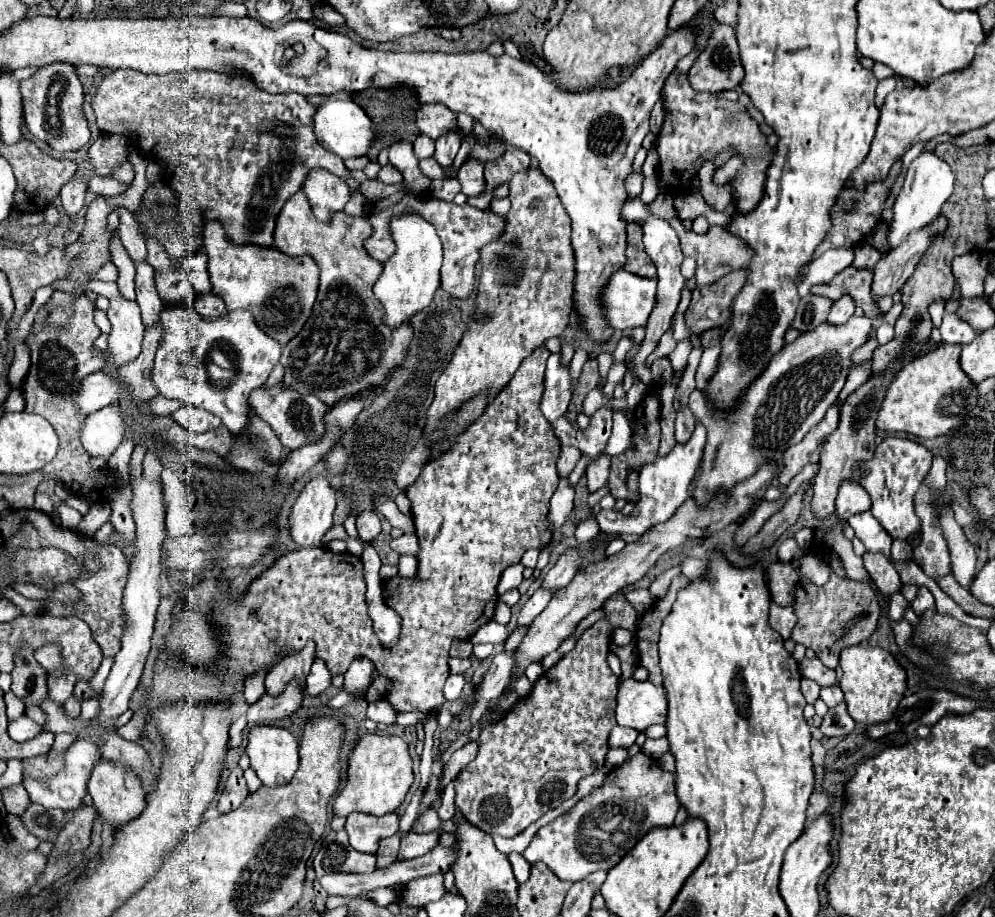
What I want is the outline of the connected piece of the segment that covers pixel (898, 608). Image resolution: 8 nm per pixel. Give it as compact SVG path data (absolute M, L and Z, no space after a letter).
M898 589L898 591L890 597L890 605L888 605L888 611L892 611L890 619L892 619L892 621L900 621L900 619L904 619L902 615L904 615L904 609L906 609L908 605L910 605L910 603L904 599L902 589Z

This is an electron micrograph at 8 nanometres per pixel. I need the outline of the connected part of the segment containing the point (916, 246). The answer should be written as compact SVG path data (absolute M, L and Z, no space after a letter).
M938 217L934 223L930 223L930 227L912 231L912 235L908 235L908 239L900 243L900 247L892 249L882 261L876 263L874 281L872 281L874 303L878 301L878 297L894 295L902 289L902 285L912 275L916 263L922 259L924 251L936 239L936 235L940 235L944 225L946 225L946 219Z

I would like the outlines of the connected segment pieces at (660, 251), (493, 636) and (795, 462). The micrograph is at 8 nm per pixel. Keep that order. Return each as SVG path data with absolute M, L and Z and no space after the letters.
M644 221L644 245L646 245L646 253L650 255L650 259L654 261L654 265L658 269L660 303L656 303L656 311L652 311L652 315L648 319L648 327L646 327L644 341L640 343L640 351L626 361L626 371L630 371L638 381L648 385L652 381L652 375L650 375L650 367L646 367L646 357L656 349L660 337L668 331L670 319L672 319L672 315L674 315L674 311L680 303L680 291L682 291L686 279L680 275L680 265L684 261L684 255L682 255L682 249L680 249L678 235L666 221Z
M489 621L484 624L484 627L480 627L480 631L476 631L476 635L470 639L474 645L476 643L492 643L492 645L498 645L498 643L504 643L508 639L510 631L505 631L503 625L496 623L496 621Z
M832 405L816 429L812 429L800 443L796 443L788 451L784 451L784 463L782 463L782 469L778 475L780 485L788 485L802 471L804 465L808 465L808 463L818 465L820 445L838 427L838 411L840 411L840 407Z

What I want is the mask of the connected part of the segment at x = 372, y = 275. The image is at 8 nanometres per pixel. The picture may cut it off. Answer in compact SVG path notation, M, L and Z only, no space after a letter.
M302 191L284 205L276 219L274 247L290 257L310 255L320 267L320 291L312 315L304 329L282 347L282 385L292 391L312 393L328 407L340 399L384 387L404 363L414 335L410 323L402 323L396 329L384 323L382 307L372 293L380 265L364 249L364 241L370 235L372 225L366 217L340 213L332 217L332 223L316 223Z

